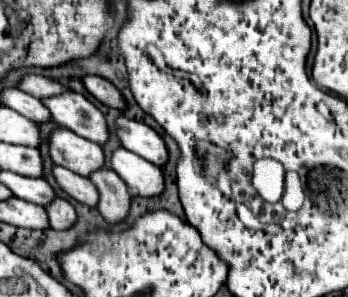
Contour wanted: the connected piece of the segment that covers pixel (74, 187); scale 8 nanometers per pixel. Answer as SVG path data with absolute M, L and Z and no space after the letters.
M55 167L53 173L55 173L55 179L65 193L69 193L73 199L77 199L83 205L97 207L99 193L97 193L97 187L91 183L91 179L81 177L65 167Z

